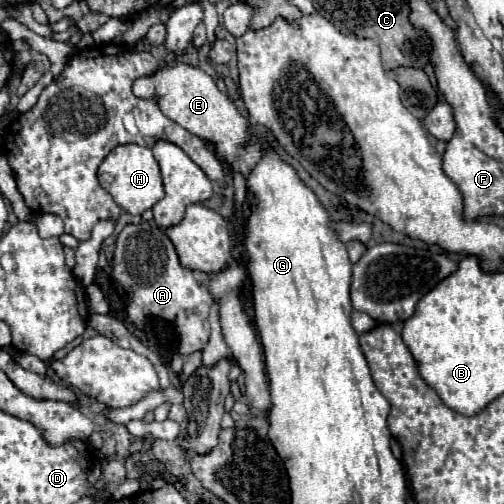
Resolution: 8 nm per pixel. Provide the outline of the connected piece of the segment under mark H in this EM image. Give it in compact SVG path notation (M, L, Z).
M138 144L116 146L100 164L98 180L100 180L102 188L106 188L112 194L116 204L130 214L142 214L144 210L150 210L156 202L160 202L164 198L160 166L156 162L152 150L138 146Z

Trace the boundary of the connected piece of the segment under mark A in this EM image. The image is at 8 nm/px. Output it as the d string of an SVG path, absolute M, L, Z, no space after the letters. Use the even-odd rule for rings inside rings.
M144 220L140 224L126 226L116 240L112 268L114 268L114 278L128 292L128 320L130 322L142 328L148 316L164 318L172 322L178 330L180 354L190 356L194 352L204 350L210 337L211 329L210 325L206 325L206 321L213 300L209 292L200 286L198 278L194 278L194 272L180 264L176 250L170 238L164 234L164 230ZM196 316L199 320L197 324L186 325L186 318L193 320Z

